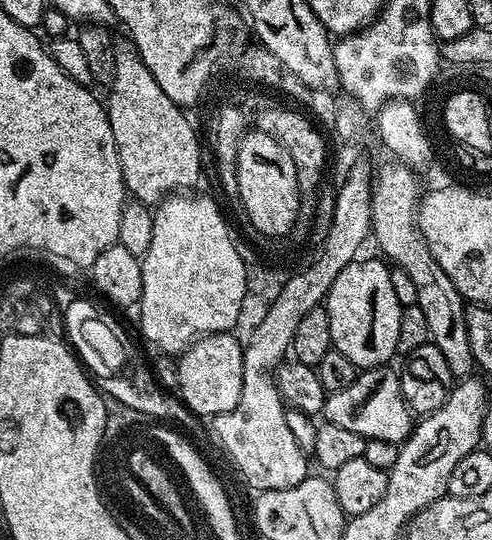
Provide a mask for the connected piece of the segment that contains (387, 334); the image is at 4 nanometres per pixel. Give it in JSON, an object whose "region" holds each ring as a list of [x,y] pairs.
{"region":[[[357,257],[352,260],[338,277],[334,277],[334,285],[330,285],[326,306],[330,317],[330,337],[335,351],[342,353],[354,361],[357,369],[371,369],[383,367],[389,361],[391,355],[397,354],[398,345],[398,321],[400,320],[401,305],[398,297],[394,297],[394,285],[390,285],[390,267],[383,258],[364,259]]]}

